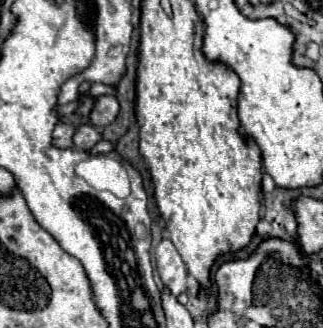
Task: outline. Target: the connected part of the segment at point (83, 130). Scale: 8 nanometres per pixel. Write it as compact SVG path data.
M79 125L75 137L73 137L73 143L77 149L83 149L83 151L89 151L97 141L101 141L101 129L95 127L95 125Z

